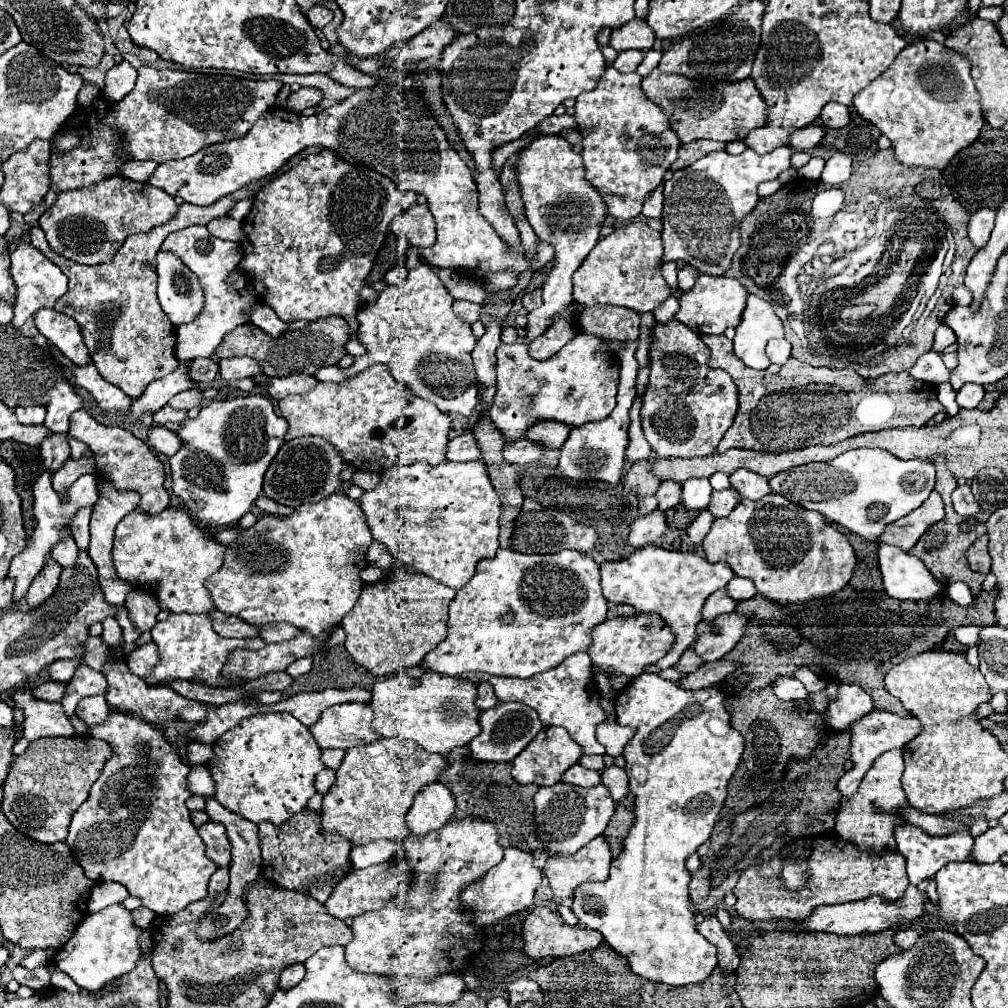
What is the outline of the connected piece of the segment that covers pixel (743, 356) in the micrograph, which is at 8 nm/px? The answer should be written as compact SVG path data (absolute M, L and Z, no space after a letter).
M749 295L747 309L741 317L735 335L735 355L756 370L765 370L771 363L765 354L767 342L773 337L783 337L783 323L775 315L771 303Z

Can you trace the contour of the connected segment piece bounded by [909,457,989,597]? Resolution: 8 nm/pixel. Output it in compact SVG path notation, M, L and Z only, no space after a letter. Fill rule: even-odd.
M935 457L933 463L935 463L935 467L937 467L937 485L935 485L935 489L937 489L937 491L941 493L941 497L943 497L945 517L943 517L939 523L935 523L929 531L925 531L923 537L915 543L915 547L913 547L909 553L921 557L923 563L925 563L925 567L933 573L933 577L935 577L941 585L949 585L949 583L955 583L955 581L963 581L963 583L967 583L967 587L971 589L973 597L977 597L977 595L981 593L981 583L983 583L983 579L981 579L981 575L977 575L975 571L969 569L969 565L967 565L967 561L965 561L965 551L971 547L971 543L973 543L977 537L981 537L981 535L987 533L985 523L987 523L989 515L985 515L985 513L979 513L979 515L973 515L973 517L961 517L961 515L957 515L957 513L953 511L953 505L951 505L951 493L953 493L953 489L957 487L957 477L953 477L953 473L949 473L949 469L947 469L947 465L945 465L945 457Z

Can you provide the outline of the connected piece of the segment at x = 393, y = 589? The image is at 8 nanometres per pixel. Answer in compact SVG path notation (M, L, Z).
M397 571L391 579L365 587L355 609L341 623L347 633L347 653L373 675L389 675L419 665L447 637L447 609L453 597L455 589L411 571Z

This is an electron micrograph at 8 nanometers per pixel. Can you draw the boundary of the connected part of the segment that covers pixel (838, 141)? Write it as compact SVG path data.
M857 113L851 115L849 125L841 129L827 129L827 135L821 143L821 147L827 149L837 149L849 155L861 155L867 151L877 151L877 139L879 139L879 129L859 117Z

